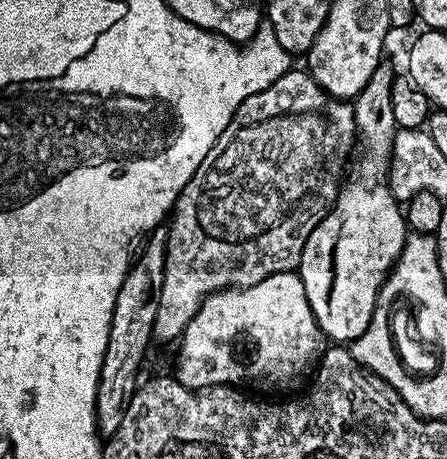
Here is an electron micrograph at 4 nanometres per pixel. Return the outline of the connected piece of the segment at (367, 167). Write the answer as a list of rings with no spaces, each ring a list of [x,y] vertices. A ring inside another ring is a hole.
[[[388,64],[377,66],[375,72],[371,72],[371,80],[367,80],[363,92],[359,92],[355,101],[352,103],[353,119],[357,125],[355,131],[355,157],[348,163],[347,177],[344,179],[343,185],[337,191],[337,199],[333,201],[333,209],[330,210],[327,217],[325,217],[323,221],[313,229],[311,236],[307,236],[307,244],[301,253],[299,273],[303,280],[303,292],[307,294],[307,304],[310,305],[310,310],[317,321],[321,333],[324,334],[326,339],[333,344],[348,344],[354,342],[356,338],[363,336],[363,332],[367,332],[367,328],[373,319],[375,304],[377,303],[377,297],[381,291],[381,286],[385,283],[389,271],[392,270],[393,266],[397,263],[397,257],[400,256],[402,248],[405,247],[405,240],[407,237],[407,223],[405,221],[405,215],[397,199],[393,197],[393,191],[389,188],[389,164],[393,156],[393,135],[398,129],[398,124],[395,120],[395,112],[391,112],[391,88],[393,87],[394,77],[395,71],[393,71]]]

